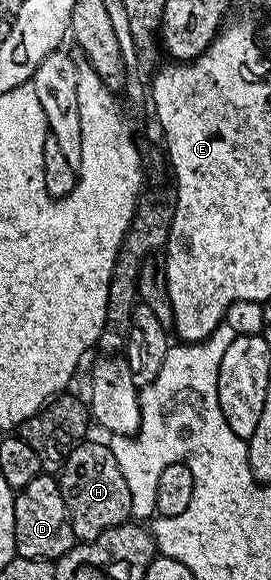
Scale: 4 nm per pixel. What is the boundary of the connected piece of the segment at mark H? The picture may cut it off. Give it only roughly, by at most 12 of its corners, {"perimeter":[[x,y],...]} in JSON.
{"perimeter":[[77,442],[58,475],[72,537],[132,518],[104,442]]}

